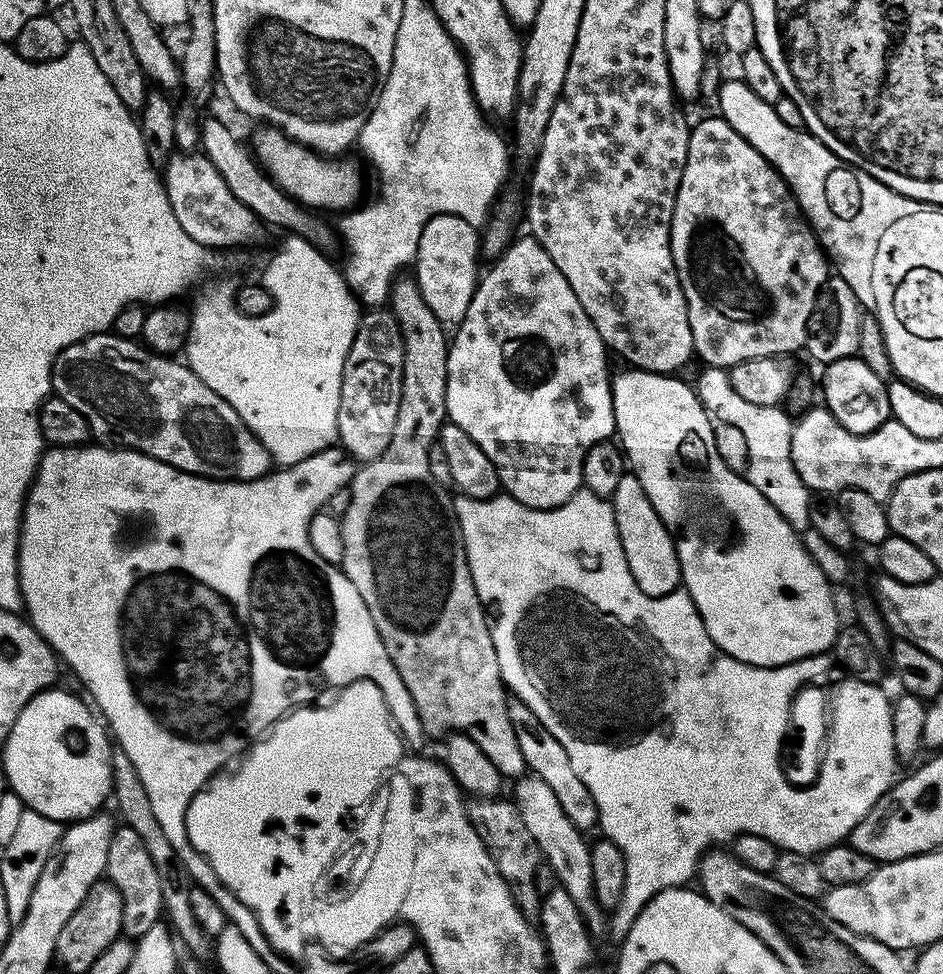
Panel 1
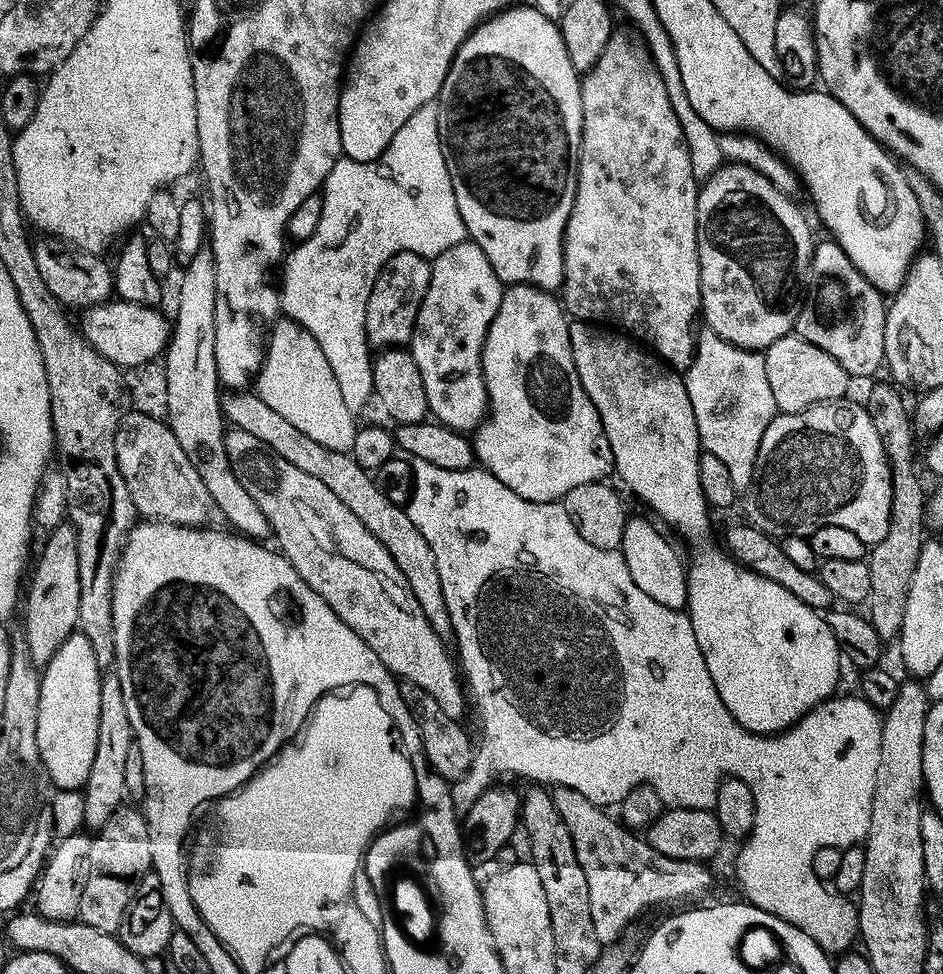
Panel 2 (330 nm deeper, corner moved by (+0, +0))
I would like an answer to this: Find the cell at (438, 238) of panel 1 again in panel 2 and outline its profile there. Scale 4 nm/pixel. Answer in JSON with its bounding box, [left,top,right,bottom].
[410,238,505,433]

